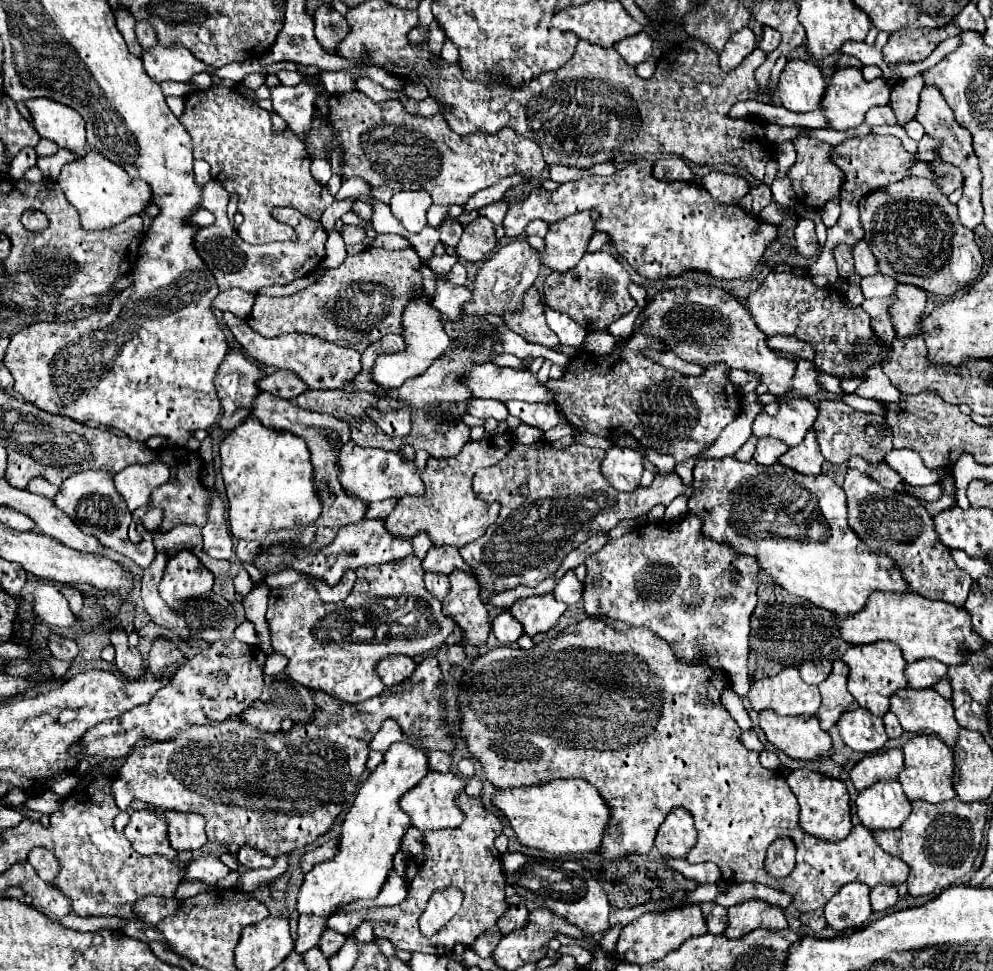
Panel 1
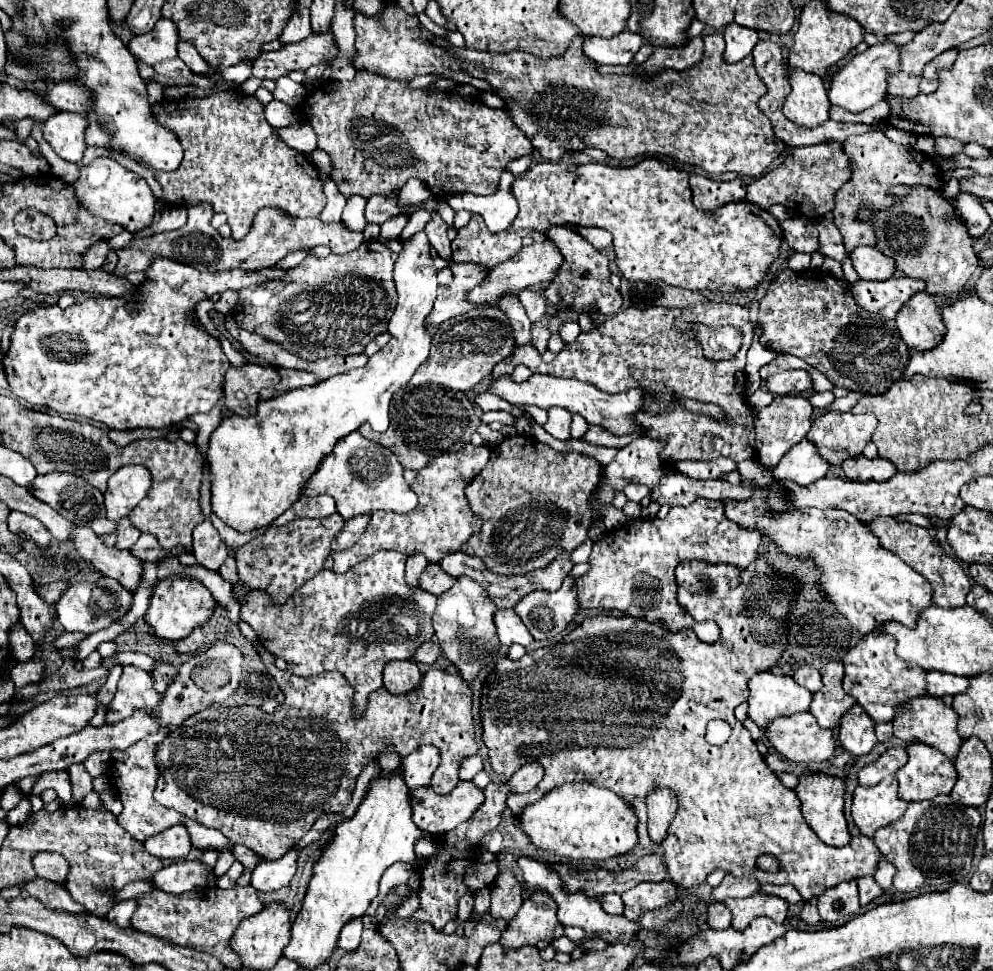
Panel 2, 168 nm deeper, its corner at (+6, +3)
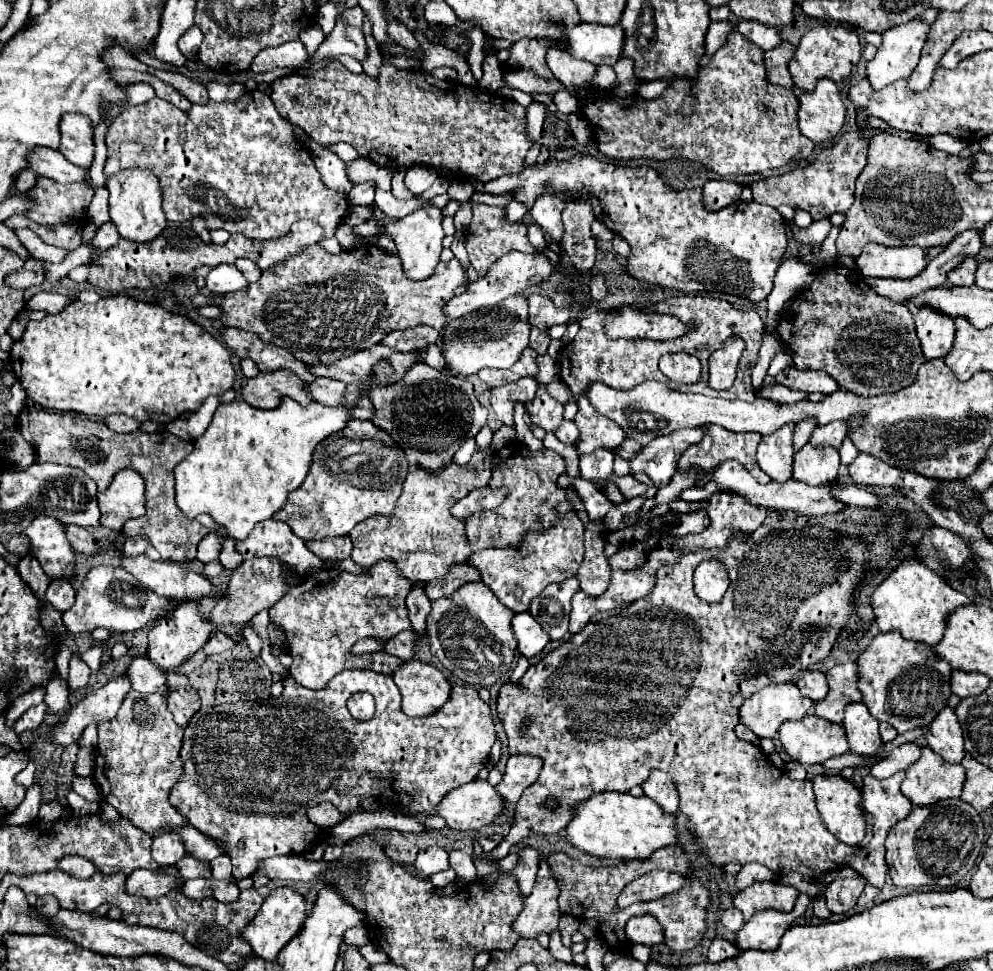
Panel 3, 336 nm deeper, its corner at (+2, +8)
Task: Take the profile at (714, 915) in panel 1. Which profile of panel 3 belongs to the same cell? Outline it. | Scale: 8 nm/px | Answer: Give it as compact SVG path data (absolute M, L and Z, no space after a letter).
M729 908L727 912L723 912L721 916L721 924L731 930L731 932L739 932L743 928L743 914L737 910L737 908Z

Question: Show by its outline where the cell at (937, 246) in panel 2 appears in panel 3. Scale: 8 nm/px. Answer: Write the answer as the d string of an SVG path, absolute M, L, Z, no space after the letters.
M967 258L965 264L957 266L955 270L951 270L947 274L947 280L953 286L973 286L975 284L975 270L977 270L977 260L975 258Z

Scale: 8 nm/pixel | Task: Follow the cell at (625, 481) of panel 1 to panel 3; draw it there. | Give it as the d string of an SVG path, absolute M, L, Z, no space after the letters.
M685 428L669 436L659 436L653 444L647 444L633 460L629 460L630 471L644 472L657 488L667 486L683 452L701 440L703 434L699 428Z

